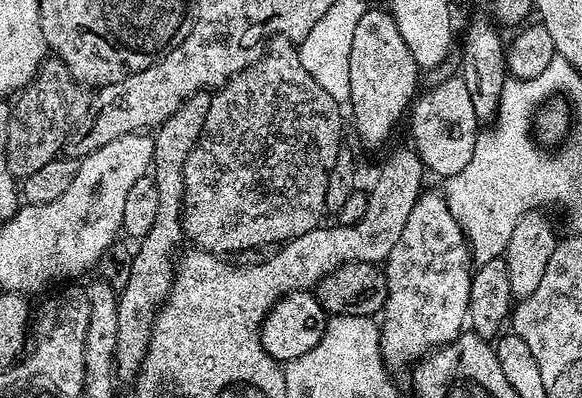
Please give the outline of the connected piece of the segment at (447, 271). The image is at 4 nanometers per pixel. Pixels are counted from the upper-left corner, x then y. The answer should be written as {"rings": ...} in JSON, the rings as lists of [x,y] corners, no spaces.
{"rings":[[[421,191],[418,202],[414,202],[414,210],[410,210],[410,218],[406,218],[406,227],[402,229],[402,234],[398,237],[398,242],[394,242],[394,250],[390,250],[387,260],[383,261],[382,264],[386,278],[386,286],[388,287],[388,297],[385,300],[384,309],[382,315],[379,317],[378,323],[380,325],[380,353],[384,359],[384,367],[389,370],[404,367],[407,369],[409,366],[415,365],[417,360],[421,360],[423,356],[427,356],[435,348],[444,347],[445,344],[450,343],[453,338],[459,336],[466,328],[468,303],[470,302],[470,282],[472,281],[474,271],[472,253],[468,251],[468,239],[464,237],[462,226],[458,226],[454,214],[450,214],[450,206],[444,200],[443,195],[439,191],[428,191]]]}

